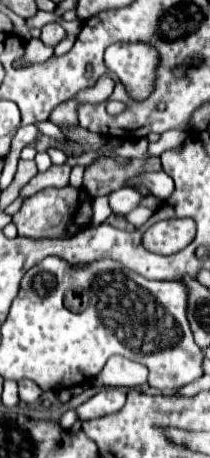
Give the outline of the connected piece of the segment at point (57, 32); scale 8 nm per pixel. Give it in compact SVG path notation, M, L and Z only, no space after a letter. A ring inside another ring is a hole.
M48 23L48 25L42 27L42 37L40 39L44 41L44 45L56 47L64 37L66 37L66 31L60 23Z

